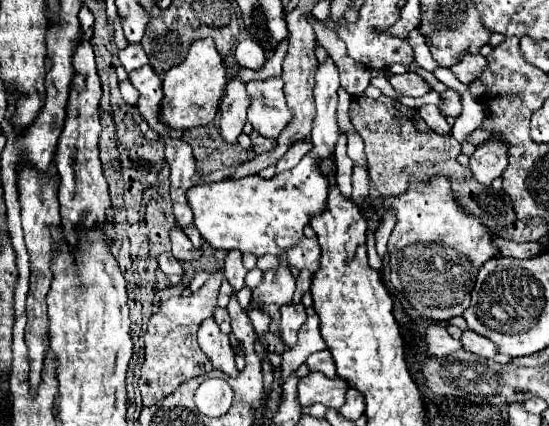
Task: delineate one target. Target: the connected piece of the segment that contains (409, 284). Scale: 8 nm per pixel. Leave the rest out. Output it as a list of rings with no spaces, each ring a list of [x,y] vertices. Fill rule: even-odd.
[[[444,174],[430,176],[428,182],[412,176],[406,194],[396,198],[386,198],[384,206],[396,210],[396,226],[388,240],[388,256],[390,256],[390,284],[398,292],[406,296],[412,308],[430,320],[446,322],[452,316],[460,316],[470,306],[470,292],[474,288],[474,274],[488,260],[498,256],[498,248],[494,246],[494,234],[482,226],[480,218],[466,214],[466,210],[452,196],[450,180]]]

